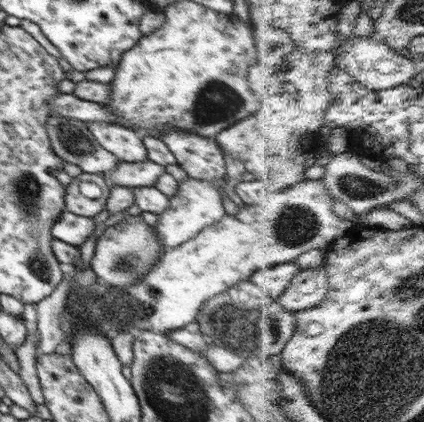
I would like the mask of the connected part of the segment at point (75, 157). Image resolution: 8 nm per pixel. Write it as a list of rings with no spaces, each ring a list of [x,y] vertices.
[[[53,113],[46,121],[46,131],[49,135],[53,151],[65,163],[77,165],[84,173],[89,174],[109,174],[113,172],[120,160],[117,156],[106,151],[94,139],[94,136],[88,131],[87,123],[75,119],[70,119],[64,116],[56,117]]]

